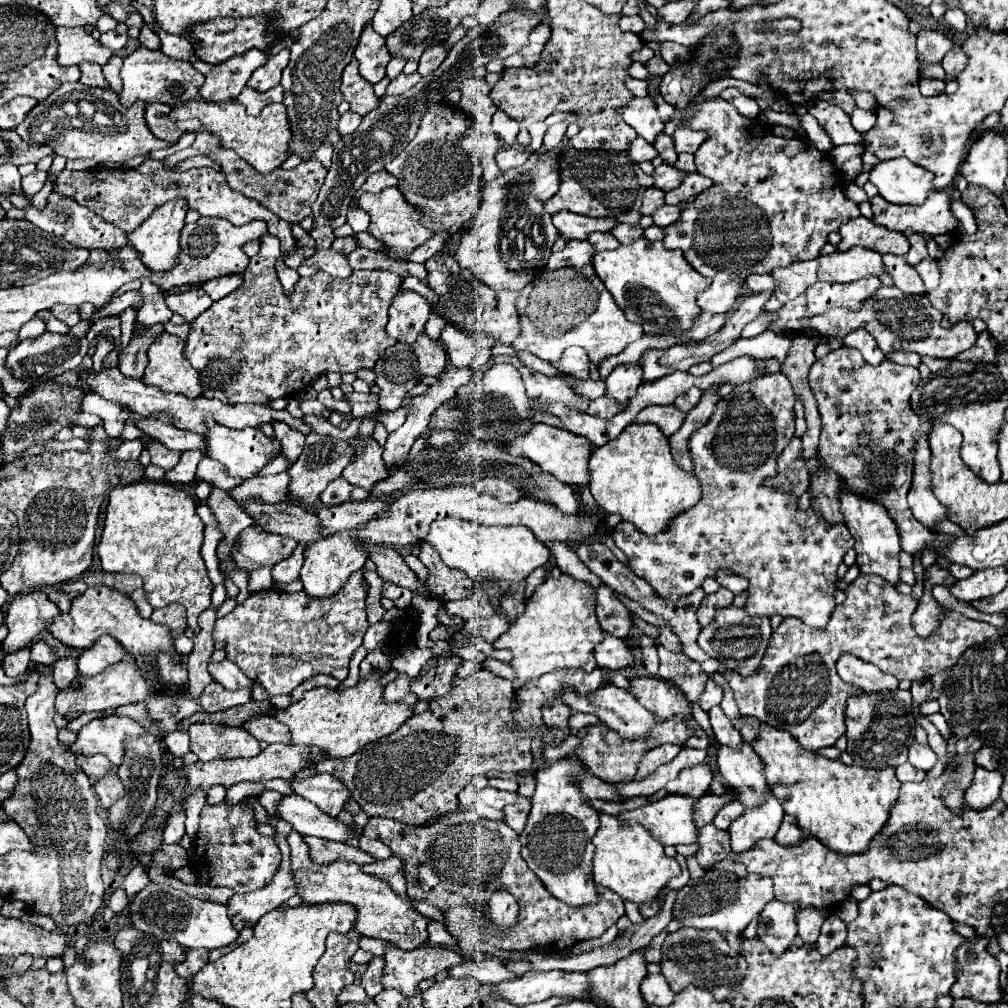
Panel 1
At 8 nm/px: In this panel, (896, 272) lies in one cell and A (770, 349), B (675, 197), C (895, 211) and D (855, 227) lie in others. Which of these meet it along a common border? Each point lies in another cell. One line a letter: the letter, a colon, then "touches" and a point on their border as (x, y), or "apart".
A: apart
B: apart
C: apart
D: touches (893, 254)

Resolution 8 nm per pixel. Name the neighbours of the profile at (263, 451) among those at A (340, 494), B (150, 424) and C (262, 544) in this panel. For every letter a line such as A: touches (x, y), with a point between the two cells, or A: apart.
A: apart
B: touches (203, 443)
C: apart

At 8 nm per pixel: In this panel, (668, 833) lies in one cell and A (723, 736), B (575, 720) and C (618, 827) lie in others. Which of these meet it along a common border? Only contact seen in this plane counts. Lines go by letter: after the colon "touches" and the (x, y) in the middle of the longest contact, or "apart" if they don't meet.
A: apart
B: apart
C: touches (644, 828)

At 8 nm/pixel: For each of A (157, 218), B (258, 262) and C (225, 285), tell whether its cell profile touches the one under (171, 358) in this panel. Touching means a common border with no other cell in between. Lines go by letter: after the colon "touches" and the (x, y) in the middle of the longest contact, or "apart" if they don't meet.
A: apart
B: touches (192, 366)
C: apart

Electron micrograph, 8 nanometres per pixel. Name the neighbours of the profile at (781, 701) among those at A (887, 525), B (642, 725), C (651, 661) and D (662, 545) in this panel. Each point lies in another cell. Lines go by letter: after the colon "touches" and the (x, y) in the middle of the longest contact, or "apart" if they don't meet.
A: touches (879, 577)
B: apart
C: apart
D: touches (812, 626)

